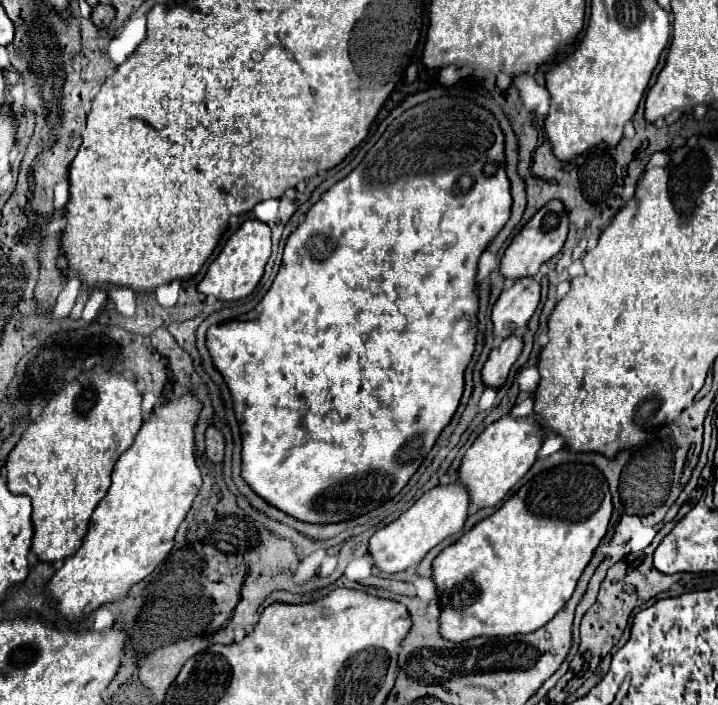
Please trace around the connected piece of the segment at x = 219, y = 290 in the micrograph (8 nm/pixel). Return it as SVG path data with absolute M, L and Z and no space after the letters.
M247 219L225 243L221 253L211 261L205 279L199 283L203 295L213 295L221 301L237 301L253 293L259 279L263 277L265 263L271 255L271 229L257 219Z

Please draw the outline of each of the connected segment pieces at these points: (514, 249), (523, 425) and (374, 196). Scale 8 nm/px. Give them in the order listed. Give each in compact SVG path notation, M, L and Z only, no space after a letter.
M549 201L543 209L539 209L533 219L513 237L513 241L509 243L509 247L505 249L503 257L501 257L501 263L499 263L499 273L505 277L505 279L511 279L511 281L517 281L521 277L533 277L537 275L539 267L543 263L547 263L551 257L555 257L565 239L567 239L567 211L563 207L561 201Z
M509 415L491 423L467 449L461 467L457 469L457 483L469 493L469 503L483 507L493 507L503 501L507 491L531 469L537 459L537 451L543 443L539 437L539 423L527 419L513 419Z
M441 97L441 99L431 99L431 101L425 101L421 105L415 105L411 107L409 111L405 111L401 117L397 117L389 127L387 131L381 135L381 139L369 149L369 153L363 157L363 161L345 177L341 179L339 183L335 183L327 193L323 193L323 197L307 211L305 215L305 221L299 223L299 227L295 229L295 233L289 235L287 243L285 243L285 251L283 251L283 263L281 263L281 269L271 285L271 289L265 293L265 297L259 301L259 305L239 317L239 319L233 319L233 321L227 321L227 323L221 323L221 325L211 325L209 331L207 331L207 349L211 353L211 359L213 359L213 365L215 369L223 375L229 391L231 391L231 397L233 397L233 409L235 409L235 417L239 421L239 429L241 432L241 477L243 481L259 495L263 497L269 505L277 507L279 511L299 519L299 521L305 521L305 523L339 523L339 521L347 521L347 519L353 519L353 517L359 517L359 515L365 515L369 511L373 511L375 507L387 503L389 499L393 499L405 485L407 481L411 479L411 475L417 471L417 467L421 465L421 461L425 459L425 455L429 453L429 449L435 445L439 433L443 431L443 427L451 421L457 405L459 405L459 399L463 395L463 373L465 373L465 367L467 363L471 361L471 355L475 351L475 333L477 333L477 295L475 295L475 273L477 273L477 261L481 257L481 253L485 251L485 247L489 245L489 241L503 229L503 225L507 223L511 215L511 193L509 193L509 179L507 179L507 173L505 173L505 153L503 153L503 133L495 121L495 117L485 111L483 107L477 107L473 105L471 101L465 101L465 99L451 99L451 97Z

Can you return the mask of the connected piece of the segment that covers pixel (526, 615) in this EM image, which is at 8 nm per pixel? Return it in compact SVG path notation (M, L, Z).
M567 463L567 465L559 465L553 467L549 471L539 473L537 477L533 477L529 483L525 483L515 495L511 495L491 517L483 519L481 523L477 523L471 531L467 531L457 543L445 547L433 561L433 581L437 585L437 593L439 593L439 605L441 605L441 617L439 617L439 631L441 637L445 637L447 641L469 641L473 637L507 637L507 635L517 635L517 633L533 633L537 629L541 629L543 625L547 625L555 613L559 609L563 609L563 605L571 599L575 585L583 573L583 569L587 567L587 563L593 557L593 551L597 549L599 541L605 537L607 533L607 525L613 513L613 505L611 505L611 493L607 487L607 481L603 477L603 473L599 469L595 469L593 465L583 465L583 463Z

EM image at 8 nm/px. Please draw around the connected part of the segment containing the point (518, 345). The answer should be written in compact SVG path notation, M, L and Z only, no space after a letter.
M519 335L507 337L497 349L493 349L489 353L489 359L485 361L485 365L481 369L483 385L493 387L493 389L503 387L507 381L509 369L517 361L521 349L523 349L523 339Z

